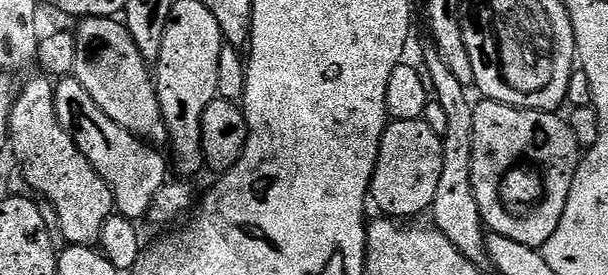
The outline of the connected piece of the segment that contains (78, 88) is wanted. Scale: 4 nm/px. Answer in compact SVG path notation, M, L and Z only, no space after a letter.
M73 75L63 77L55 84L54 106L58 122L62 124L64 131L74 134L74 142L76 147L80 147L84 159L88 159L88 163L102 176L104 183L108 183L117 216L127 217L135 223L141 222L141 217L145 218L149 214L152 199L168 180L167 158L162 158L155 146L143 141L132 131L120 127L120 123L108 119L108 115L104 115L104 111L96 107L92 95L84 91L84 87Z

